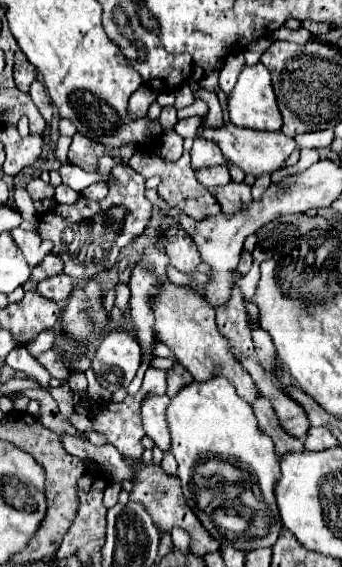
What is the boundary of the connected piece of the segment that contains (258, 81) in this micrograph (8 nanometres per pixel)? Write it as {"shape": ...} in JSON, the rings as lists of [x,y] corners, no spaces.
{"shape":[[[262,62],[254,66],[244,66],[236,86],[232,88],[228,96],[228,112],[230,112],[230,122],[240,126],[240,128],[252,128],[252,130],[280,130],[282,126],[282,116],[274,98],[272,82],[270,82],[270,72]]]}

